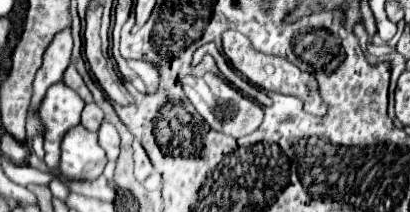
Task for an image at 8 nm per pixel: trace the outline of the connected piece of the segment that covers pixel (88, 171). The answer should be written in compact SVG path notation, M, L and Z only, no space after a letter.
M76 125L64 135L60 173L74 181L94 181L102 175L106 165L106 153L98 145L96 133Z

